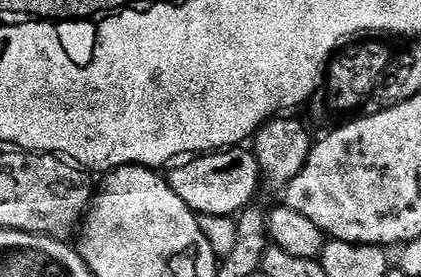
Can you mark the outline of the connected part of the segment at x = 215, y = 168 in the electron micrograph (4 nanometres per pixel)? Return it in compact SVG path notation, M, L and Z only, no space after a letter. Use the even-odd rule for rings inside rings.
M242 145L224 151L195 155L171 166L169 171L170 188L174 190L176 197L180 197L184 205L188 205L188 209L192 209L199 217L237 216L257 200L254 198L258 195L258 183L263 182L262 170L258 167L253 150Z

